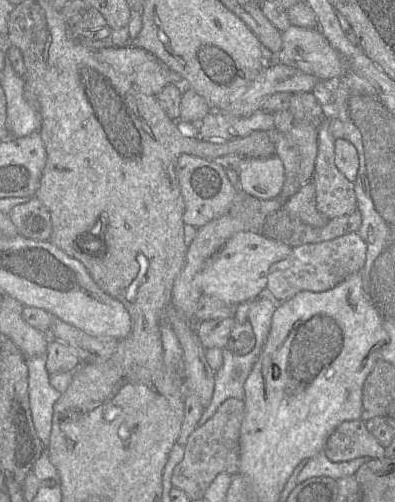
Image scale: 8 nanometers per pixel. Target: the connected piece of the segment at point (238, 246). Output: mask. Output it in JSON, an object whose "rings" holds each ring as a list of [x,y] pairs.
{"rings":[[[236,232],[196,274],[196,284],[202,295],[216,297],[232,305],[251,301],[266,293],[267,276],[271,265],[286,258],[291,250],[291,246],[268,238],[261,232]]]}

